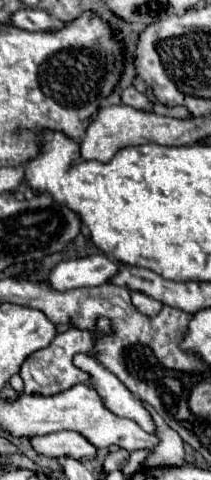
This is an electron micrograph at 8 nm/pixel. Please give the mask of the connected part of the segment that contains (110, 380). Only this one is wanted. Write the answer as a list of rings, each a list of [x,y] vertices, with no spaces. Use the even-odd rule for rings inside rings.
[[[77,353],[73,357],[73,365],[79,367],[81,371],[85,371],[89,375],[89,383],[91,389],[95,389],[101,399],[103,405],[115,413],[117,417],[125,417],[135,421],[141,429],[145,429],[147,433],[157,433],[157,425],[151,417],[151,413],[143,407],[141,399],[135,397],[109,369],[105,369],[97,359]]]

